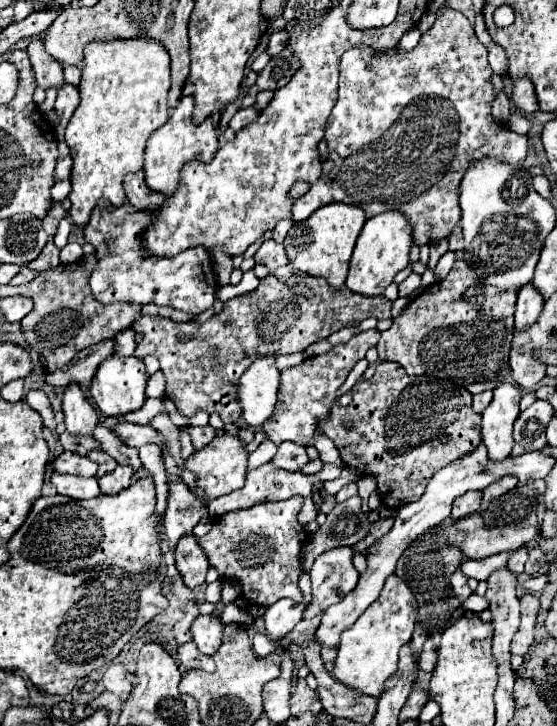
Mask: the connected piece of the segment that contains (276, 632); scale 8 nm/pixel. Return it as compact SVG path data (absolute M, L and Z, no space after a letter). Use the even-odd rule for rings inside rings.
M307 572L299 576L299 590L303 592L303 598L299 602L283 598L265 610L265 634L269 638L283 638L303 620L303 612L311 602L311 580Z

